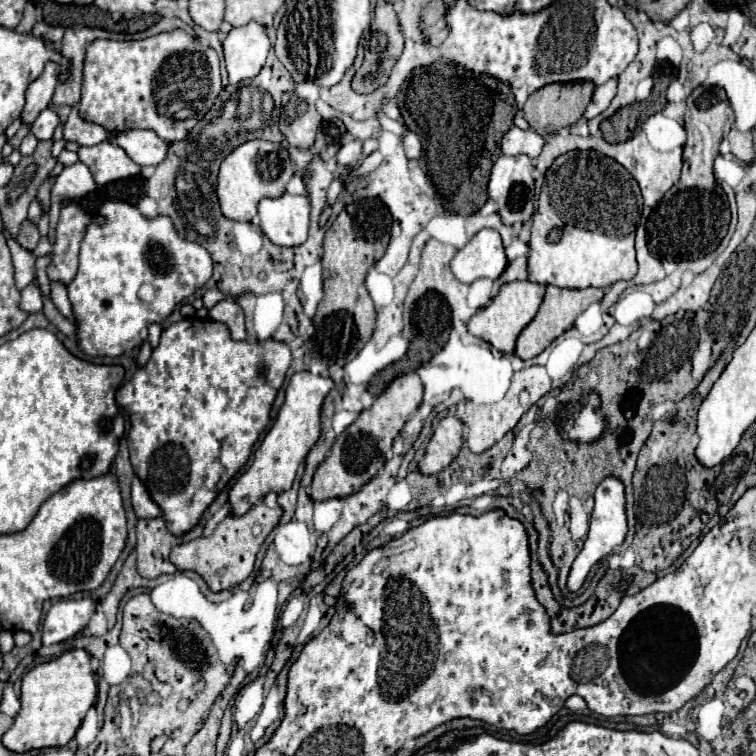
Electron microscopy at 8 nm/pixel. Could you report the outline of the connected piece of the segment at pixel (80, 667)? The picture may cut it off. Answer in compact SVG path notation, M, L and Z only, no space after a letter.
M70 650L60 658L34 666L22 678L22 708L10 730L2 736L2 744L12 752L66 746L74 738L88 708L96 702L96 694L98 684L90 668L90 654L86 650Z

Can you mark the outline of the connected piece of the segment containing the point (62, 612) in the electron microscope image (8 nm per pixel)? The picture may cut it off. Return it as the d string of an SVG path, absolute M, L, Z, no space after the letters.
M90 598L58 600L48 610L42 624L42 644L52 646L74 638L92 618L94 602Z

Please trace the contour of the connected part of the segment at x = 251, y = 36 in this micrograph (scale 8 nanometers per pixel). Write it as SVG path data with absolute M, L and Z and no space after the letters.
M248 22L246 26L232 28L222 46L228 80L230 84L238 84L246 78L254 78L262 70L270 50L270 40L262 24Z

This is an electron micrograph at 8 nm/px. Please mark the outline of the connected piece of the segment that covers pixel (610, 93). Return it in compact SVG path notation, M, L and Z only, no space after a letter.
M616 78L608 80L602 86L596 86L594 96L592 96L592 100L590 100L590 104L588 104L586 112L584 112L584 118L590 120L590 118L602 114L610 106L610 102L612 102L614 96L616 96Z

